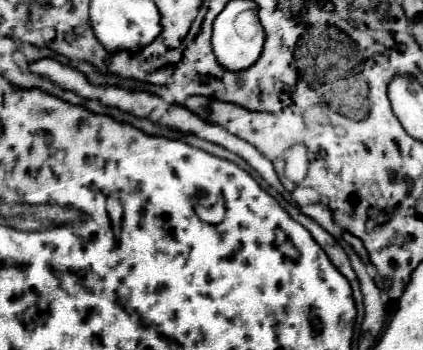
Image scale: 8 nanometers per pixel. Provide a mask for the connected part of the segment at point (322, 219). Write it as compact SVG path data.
M307 205L307 207L301 207L301 213L305 213L311 219L315 219L335 239L341 239L343 231L333 223L333 217L331 217L331 211L329 211L327 205Z

